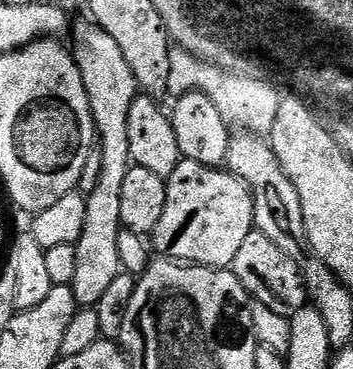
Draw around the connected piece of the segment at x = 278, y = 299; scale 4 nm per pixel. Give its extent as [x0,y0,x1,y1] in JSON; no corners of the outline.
[233,230,308,314]

